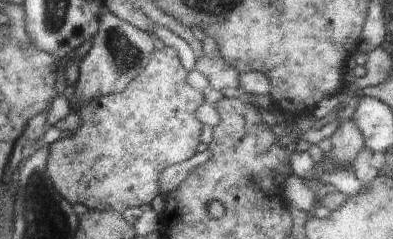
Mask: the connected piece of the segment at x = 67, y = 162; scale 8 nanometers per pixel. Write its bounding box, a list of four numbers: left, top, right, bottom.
[46,45,205,212]

